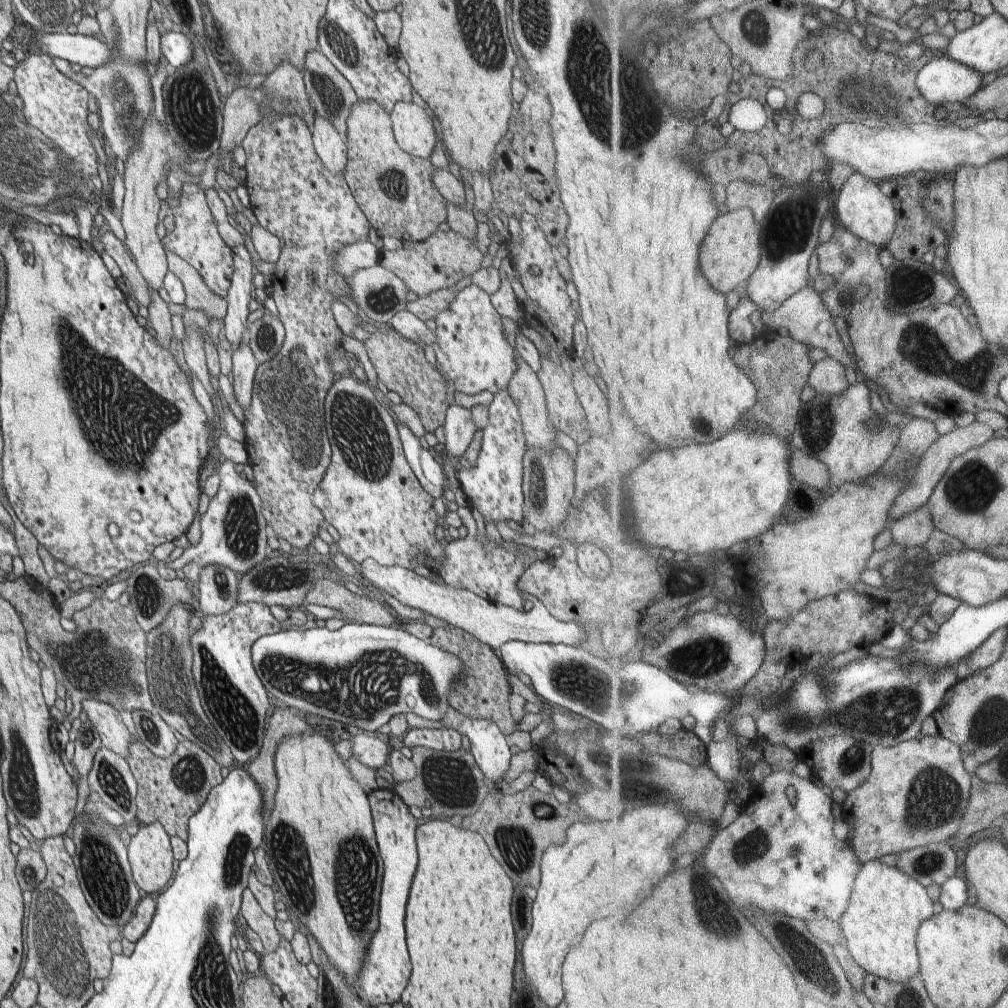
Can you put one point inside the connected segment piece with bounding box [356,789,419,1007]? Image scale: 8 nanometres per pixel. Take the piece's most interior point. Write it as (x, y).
(386, 969)

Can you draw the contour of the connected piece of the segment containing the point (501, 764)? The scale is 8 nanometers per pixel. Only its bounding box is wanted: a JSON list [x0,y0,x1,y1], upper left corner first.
[443,706,512,783]

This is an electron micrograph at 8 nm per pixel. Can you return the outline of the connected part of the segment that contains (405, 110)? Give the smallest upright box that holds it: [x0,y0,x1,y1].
[390,102,436,159]

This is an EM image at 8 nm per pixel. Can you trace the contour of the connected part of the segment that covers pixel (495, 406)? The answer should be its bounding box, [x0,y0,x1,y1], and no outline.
[458,388,527,525]

